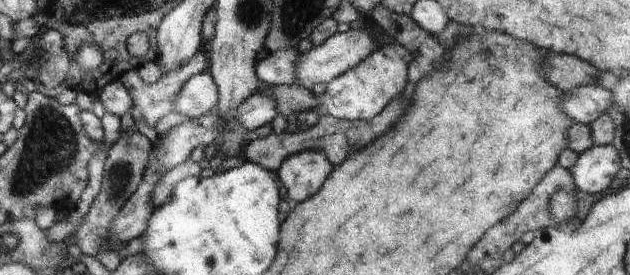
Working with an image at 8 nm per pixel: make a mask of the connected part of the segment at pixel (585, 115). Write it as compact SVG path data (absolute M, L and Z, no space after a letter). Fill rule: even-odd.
M579 86L573 92L563 92L563 110L575 123L591 124L611 106L611 92L601 86Z

